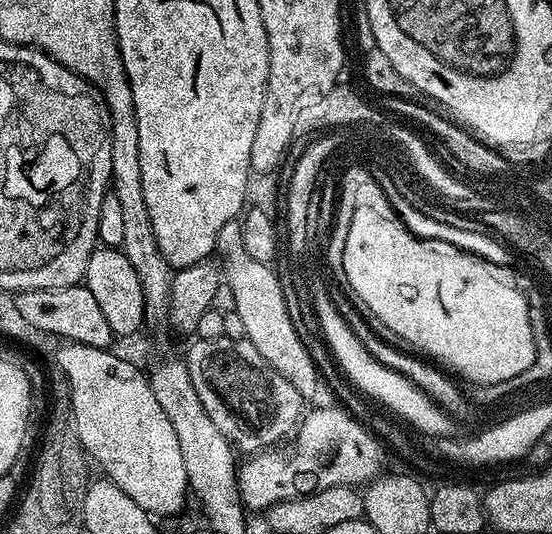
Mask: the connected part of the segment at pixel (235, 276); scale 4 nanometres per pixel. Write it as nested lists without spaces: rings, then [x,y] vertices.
[[[239,218],[224,223],[217,236],[216,251],[224,256],[222,274],[225,284],[232,287],[234,310],[244,324],[246,339],[260,352],[274,370],[279,371],[303,400],[310,401],[320,389],[320,372],[315,356],[307,347],[297,322],[286,301],[277,272],[267,263],[252,259],[244,246],[242,223]]]

